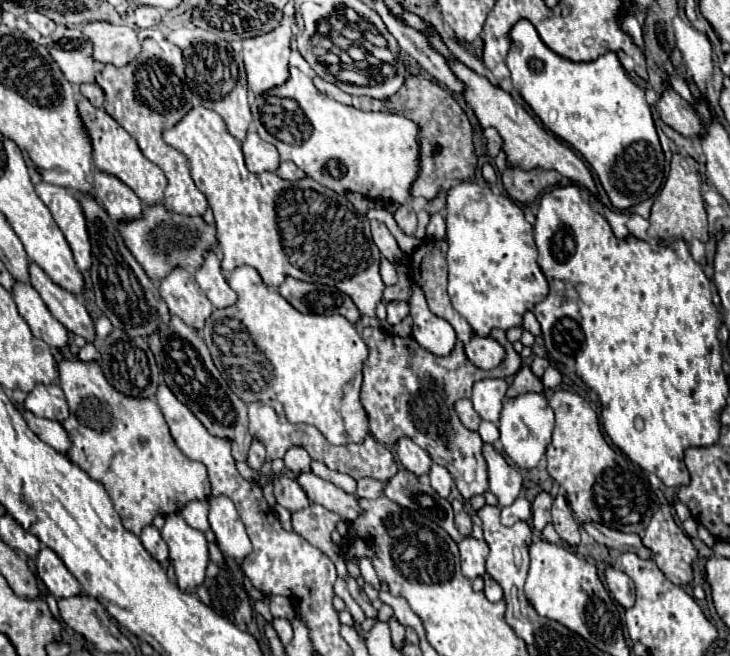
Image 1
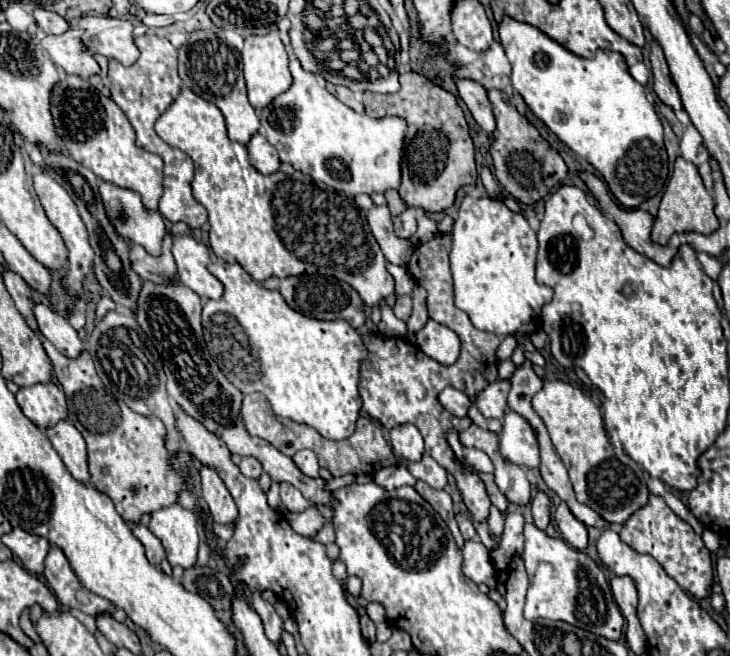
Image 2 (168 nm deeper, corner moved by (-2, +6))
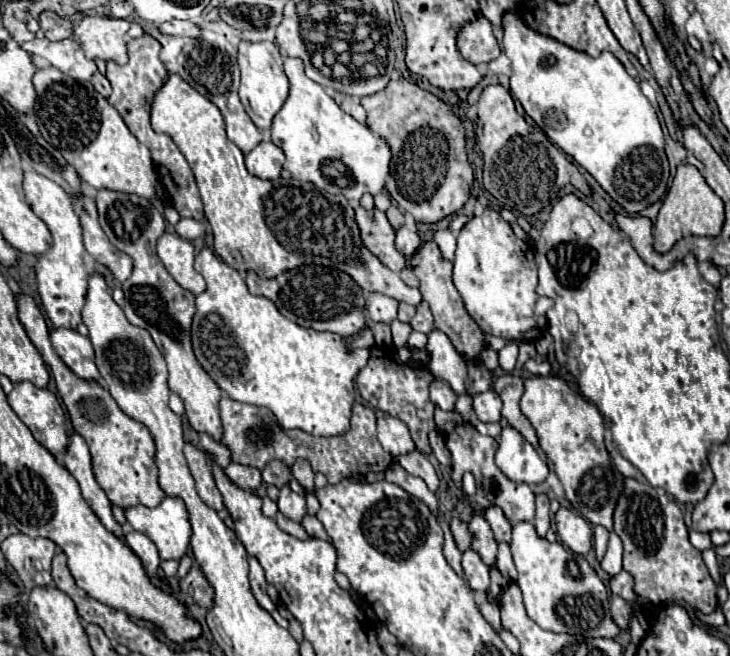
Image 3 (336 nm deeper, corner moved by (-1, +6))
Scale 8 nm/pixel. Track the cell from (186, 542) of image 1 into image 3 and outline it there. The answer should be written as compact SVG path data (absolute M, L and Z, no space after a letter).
M164 497L160 505L156 507L144 507L144 505L136 505L136 507L128 507L124 509L126 521L128 525L150 537L154 541L154 545L158 547L158 553L162 559L182 559L184 553L190 547L190 523L188 523L188 511L184 507L184 501L180 497Z

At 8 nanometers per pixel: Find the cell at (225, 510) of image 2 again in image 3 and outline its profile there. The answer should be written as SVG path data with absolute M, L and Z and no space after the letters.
M186 443L184 445L184 455L186 455L186 461L190 465L190 473L196 481L196 491L198 491L200 499L208 507L220 511L224 507L224 501L222 501L222 495L220 495L220 491L214 483L214 475L212 475L212 469L208 465L206 453L192 443Z

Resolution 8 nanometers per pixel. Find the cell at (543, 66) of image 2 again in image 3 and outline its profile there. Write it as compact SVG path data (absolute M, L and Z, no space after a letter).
M516 13L504 15L504 53L512 61L510 93L518 99L528 117L556 143L566 155L570 155L580 167L584 167L600 187L630 215L638 215L664 197L668 189L668 159L664 153L664 135L658 115L650 101L642 95L640 85L630 77L624 65L608 51L598 57L590 57L576 51L552 37L546 37L530 29Z

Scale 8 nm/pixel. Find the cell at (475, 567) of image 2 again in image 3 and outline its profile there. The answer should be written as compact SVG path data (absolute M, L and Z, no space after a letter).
M468 549L462 557L462 567L464 567L470 589L476 593L486 593L490 587L490 573L488 573L488 567L478 557L478 553Z

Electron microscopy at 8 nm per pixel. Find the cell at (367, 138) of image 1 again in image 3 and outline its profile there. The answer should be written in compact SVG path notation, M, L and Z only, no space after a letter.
M284 57L284 71L290 79L290 95L270 131L272 143L286 155L284 169L298 181L314 183L320 191L344 195L350 203L360 201L364 193L378 195L384 189L390 165L386 141L344 113L322 85L308 79L302 59Z

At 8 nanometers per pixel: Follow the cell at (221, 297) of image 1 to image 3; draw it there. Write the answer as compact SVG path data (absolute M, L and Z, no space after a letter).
M164 233L156 243L156 255L182 289L194 295L206 289L206 281L194 271L194 247L190 241Z

